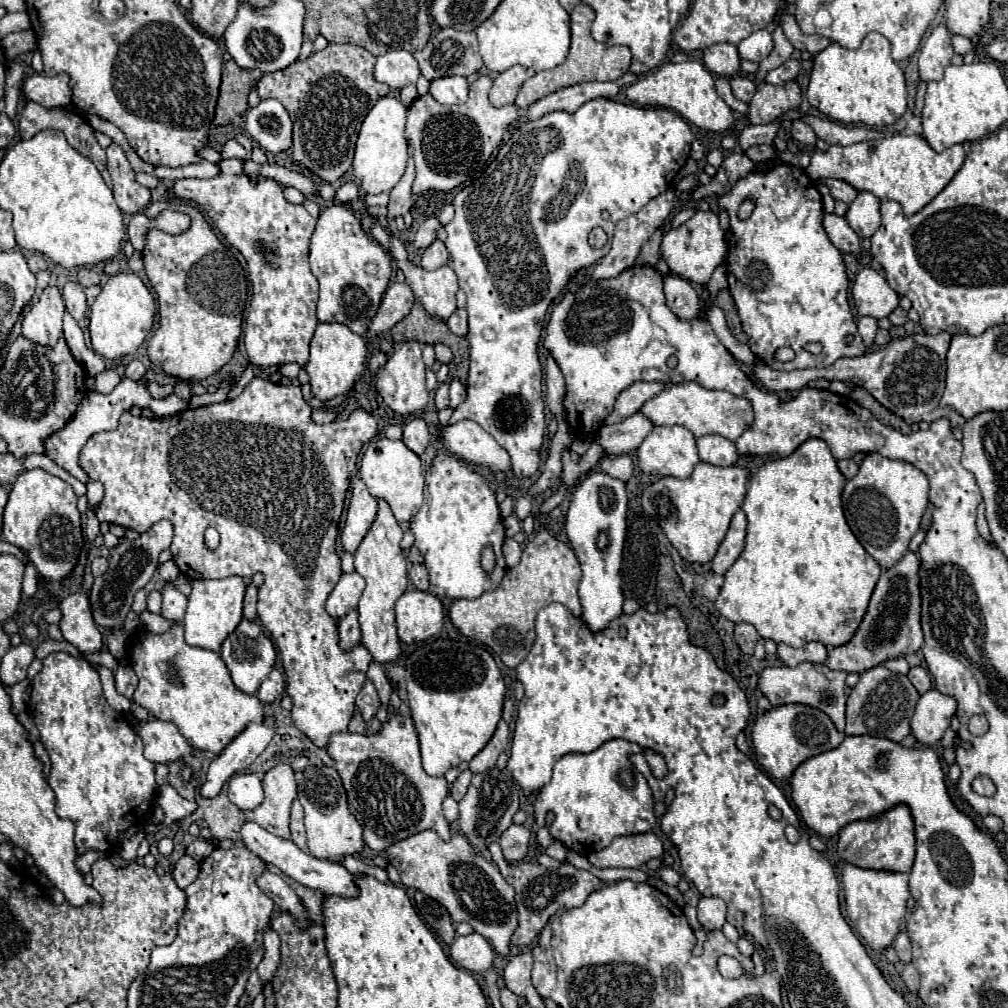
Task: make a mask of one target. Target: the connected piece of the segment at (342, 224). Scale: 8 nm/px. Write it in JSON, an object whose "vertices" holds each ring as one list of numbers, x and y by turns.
{"vertices":[[333,204,317,218,317,226,311,238,309,264,313,276,319,282,319,322,339,322,345,324,351,332,363,336,373,316,377,314,383,292,391,278,389,252,363,232,361,222,345,204]]}

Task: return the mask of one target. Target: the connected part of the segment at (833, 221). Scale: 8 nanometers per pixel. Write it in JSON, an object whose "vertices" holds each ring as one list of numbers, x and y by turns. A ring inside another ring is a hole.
{"vertices":[[823,214,823,228,829,236,829,240,833,242,833,246,837,246,843,254,855,254,861,256,861,240,859,236,851,230,851,226,847,224,845,218,837,216,837,214]]}

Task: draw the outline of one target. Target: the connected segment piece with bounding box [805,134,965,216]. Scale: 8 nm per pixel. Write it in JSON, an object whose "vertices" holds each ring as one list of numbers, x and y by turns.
{"vertices":[[895,134,881,140,859,142,851,146,831,146,827,152,815,150,807,174,813,182,823,178,845,180,859,192,871,192,879,200,895,200,903,206,907,216,913,216,927,206,955,176,965,160,965,150,955,144,943,152,935,152,923,136]]}

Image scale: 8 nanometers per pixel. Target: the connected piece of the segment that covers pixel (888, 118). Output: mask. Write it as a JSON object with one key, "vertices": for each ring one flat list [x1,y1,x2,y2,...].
{"vertices":[[871,32,857,50,847,50,831,42,825,50,813,56,807,100,841,124,863,122,875,128,895,124,907,108,907,86,901,68,889,54,889,40,883,34]]}

